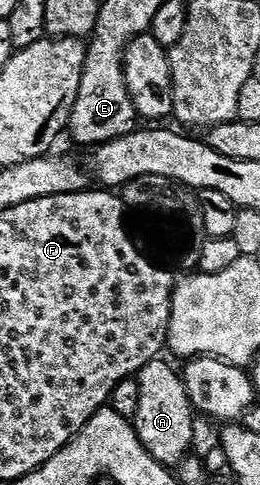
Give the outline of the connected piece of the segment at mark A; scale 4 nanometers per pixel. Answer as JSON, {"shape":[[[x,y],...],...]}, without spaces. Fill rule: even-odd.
{"shape":[[[161,357],[152,359],[147,365],[143,365],[141,371],[137,372],[135,378],[139,385],[139,409],[131,422],[133,428],[137,430],[139,441],[147,449],[147,453],[151,453],[151,457],[155,457],[157,463],[162,463],[165,467],[173,469],[184,463],[190,454],[189,446],[193,443],[193,418],[195,418],[195,412],[191,401],[187,397],[185,381],[179,374],[178,368],[176,371],[171,364],[164,363],[163,360],[164,358]]]}

